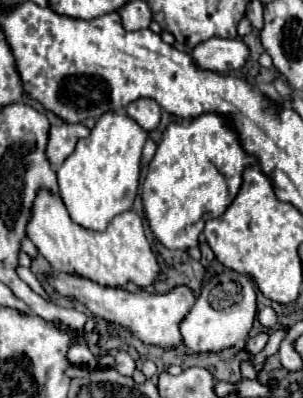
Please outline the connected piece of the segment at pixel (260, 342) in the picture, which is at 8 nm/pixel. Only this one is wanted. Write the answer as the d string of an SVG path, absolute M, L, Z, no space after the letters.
M257 333L255 337L249 337L249 339L247 339L247 343L245 343L243 349L245 349L247 353L251 353L251 355L257 355L257 353L265 347L267 339L269 339L267 333Z

